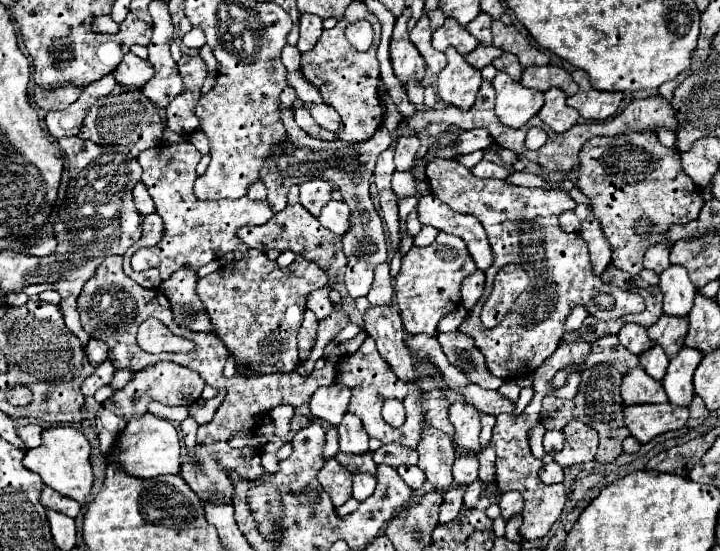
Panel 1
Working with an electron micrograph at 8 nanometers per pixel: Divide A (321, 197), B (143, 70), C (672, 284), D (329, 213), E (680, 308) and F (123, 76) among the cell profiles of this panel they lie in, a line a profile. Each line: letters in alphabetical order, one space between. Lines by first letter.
A
B F
C E
D

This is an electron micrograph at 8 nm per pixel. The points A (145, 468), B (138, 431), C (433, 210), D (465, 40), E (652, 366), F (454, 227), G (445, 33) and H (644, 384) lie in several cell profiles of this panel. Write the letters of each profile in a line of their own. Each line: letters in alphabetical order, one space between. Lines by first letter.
A B
C F
D G
E
H

